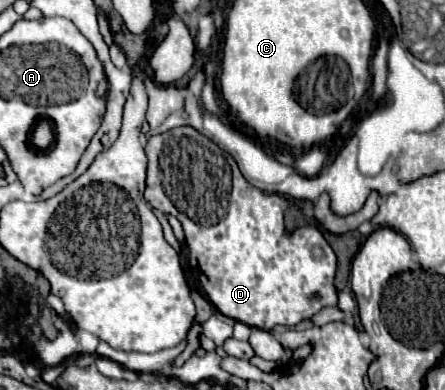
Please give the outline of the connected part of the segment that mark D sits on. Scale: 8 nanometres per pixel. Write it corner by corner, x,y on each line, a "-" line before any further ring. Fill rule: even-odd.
177,127
149,137
145,153
149,157
145,199
151,207
175,215
181,221
189,247
189,265
197,263
193,273
207,299
223,315
271,331
275,325
293,327
303,319
311,319
319,309
337,305
337,291
333,285
337,257
315,227
301,227
293,233
285,233
285,197
275,193
265,195
249,185
237,169
235,159
193,127

